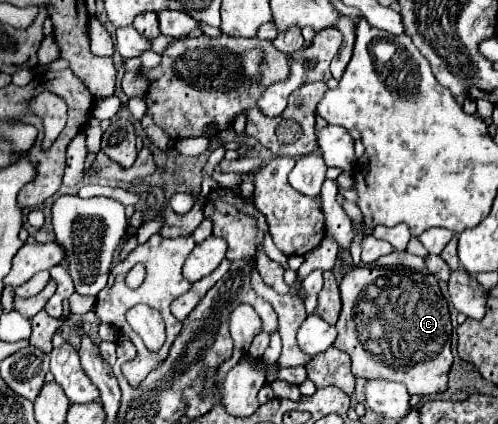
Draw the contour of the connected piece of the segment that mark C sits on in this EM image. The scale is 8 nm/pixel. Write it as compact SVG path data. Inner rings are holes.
M353 266L339 284L343 310L337 320L339 336L335 348L351 356L351 372L361 378L397 380L407 386L409 394L429 396L447 390L447 376L453 364L451 356L451 318L447 302L439 290L437 278L409 268Z

